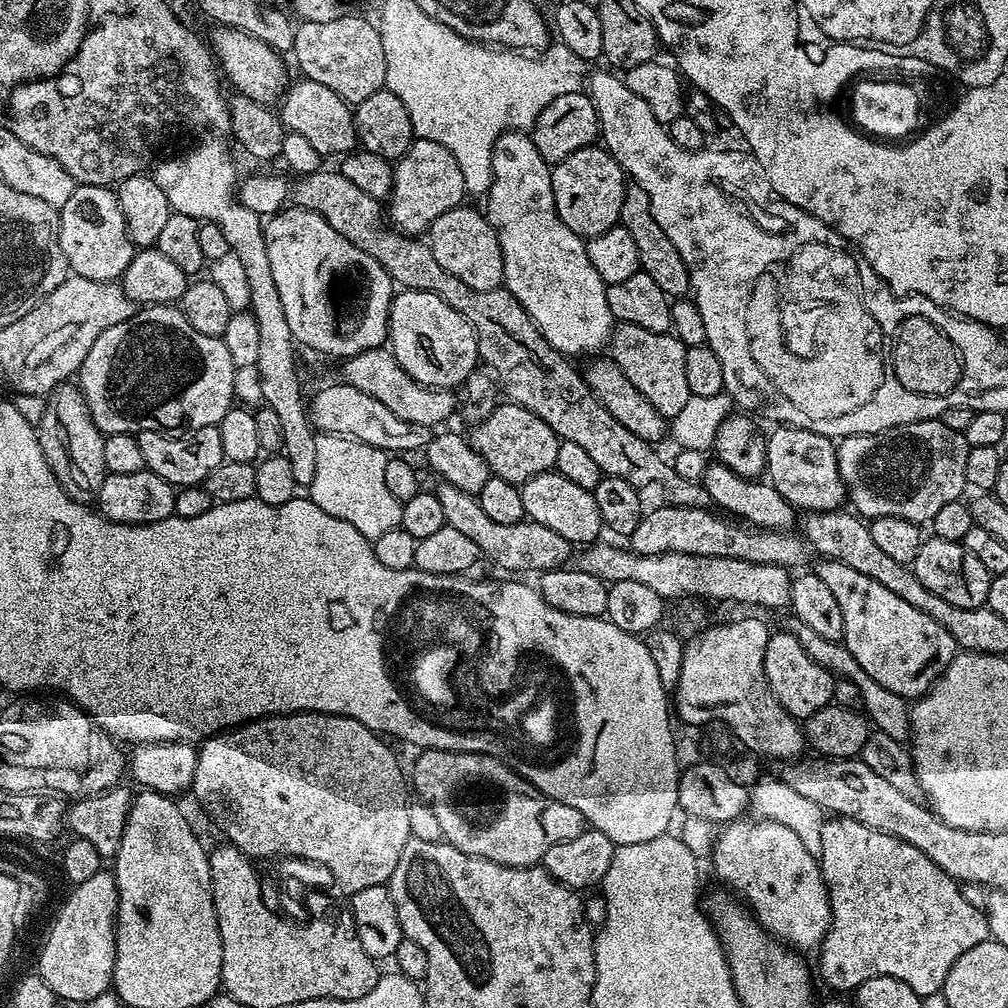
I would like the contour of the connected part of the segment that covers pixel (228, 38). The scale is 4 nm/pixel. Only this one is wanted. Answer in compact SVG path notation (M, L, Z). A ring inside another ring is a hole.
M219 26L211 30L213 32L210 44L218 61L219 71L223 73L226 80L228 75L229 82L236 87L235 91L241 96L254 98L254 102L259 104L275 105L290 83L288 68L284 65L285 57L270 46L266 46L266 42L258 42L258 38L250 38L250 34L242 30Z

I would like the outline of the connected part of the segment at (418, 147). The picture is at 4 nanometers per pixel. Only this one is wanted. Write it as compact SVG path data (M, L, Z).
M413 139L410 150L395 161L392 169L392 194L386 201L386 216L393 228L406 236L419 237L427 233L434 218L446 214L446 210L461 207L466 193L462 182L462 170L454 162L454 154L438 142Z

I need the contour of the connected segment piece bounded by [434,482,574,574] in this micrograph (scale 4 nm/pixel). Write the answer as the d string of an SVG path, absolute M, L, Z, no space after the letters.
M440 482L435 485L434 491L438 502L442 502L442 510L446 514L446 525L454 530L459 530L462 534L466 534L466 538L474 541L474 546L478 546L481 557L493 560L500 568L505 568L505 573L520 574L516 572L533 572L539 574L548 572L551 568L562 568L569 563L568 560L574 556L574 546L566 538L562 538L562 534L554 534L554 530L550 530L550 526L542 526L537 520L522 519L517 524L510 526L504 525L502 522L490 522L490 518L482 511L479 499L471 492L460 492L454 486Z

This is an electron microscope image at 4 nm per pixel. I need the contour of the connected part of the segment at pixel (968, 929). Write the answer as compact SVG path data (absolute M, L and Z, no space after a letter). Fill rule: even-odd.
M832 816L825 819L822 826L822 850L819 854L820 873L824 875L824 885L828 887L828 897L830 898L830 910L832 911L832 921L828 927L828 932L824 935L824 941L820 943L818 955L820 955L820 976L832 988L837 988L840 992L851 993L862 982L870 978L879 976L889 976L898 982L906 982L914 994L921 998L925 996L935 996L943 989L946 982L946 974L950 974L950 966L966 954L966 950L971 950L973 946L978 946L978 942L989 939L988 918L981 909L970 906L965 898L962 898L961 885L946 870L942 870L918 846L910 846L910 842L902 842L890 834L882 834L878 830L870 830L870 826L862 826L862 822L854 822L845 816Z

